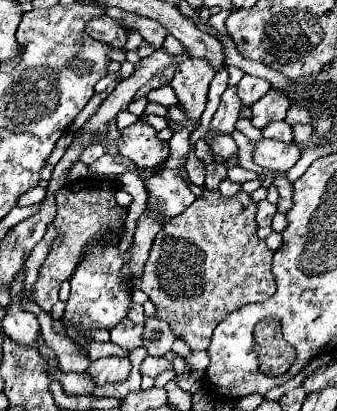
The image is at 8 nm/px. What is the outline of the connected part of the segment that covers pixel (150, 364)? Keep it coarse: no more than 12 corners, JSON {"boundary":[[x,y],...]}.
{"boundary":[[145,357],[141,373],[157,377],[173,363],[165,357]]}

